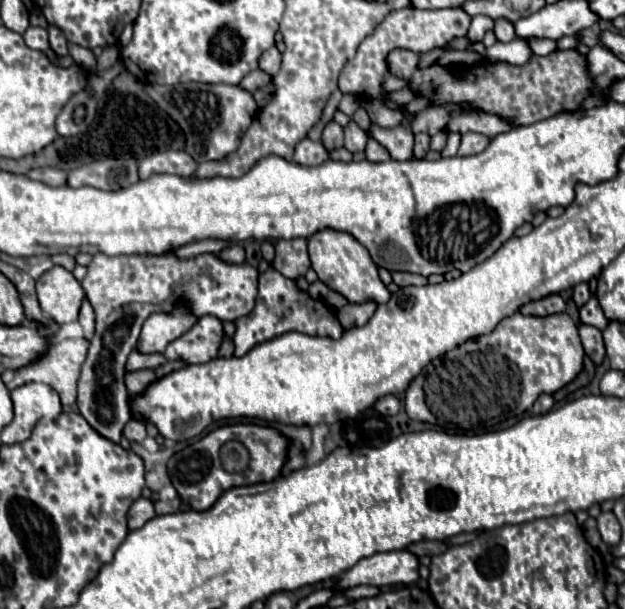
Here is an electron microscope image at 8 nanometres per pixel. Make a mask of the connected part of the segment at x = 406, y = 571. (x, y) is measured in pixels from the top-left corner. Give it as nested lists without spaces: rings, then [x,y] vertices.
[[[408,550],[380,552],[360,560],[354,568],[346,570],[334,584],[338,590],[346,590],[358,584],[390,586],[390,584],[412,584],[418,580],[418,558]]]

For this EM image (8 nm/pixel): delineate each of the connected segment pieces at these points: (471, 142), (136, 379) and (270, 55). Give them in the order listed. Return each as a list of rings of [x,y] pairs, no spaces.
[[[466,132],[466,134],[462,134],[462,142],[460,142],[460,148],[458,148],[458,154],[460,156],[478,154],[478,152],[482,152],[488,146],[488,142],[490,142],[490,138],[484,136],[484,134]]]
[[[134,370],[134,372],[126,372],[124,380],[130,394],[142,394],[146,386],[156,380],[156,374],[152,370]]]
[[[272,46],[272,48],[268,48],[262,56],[260,56],[260,68],[264,70],[264,72],[268,72],[268,74],[276,74],[278,72],[278,68],[280,68],[280,52],[278,52],[278,48],[276,46]]]

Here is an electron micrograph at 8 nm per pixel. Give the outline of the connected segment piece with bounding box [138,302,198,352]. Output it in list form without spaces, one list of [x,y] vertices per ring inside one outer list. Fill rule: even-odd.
[[[176,302],[176,310],[172,314],[152,314],[140,332],[138,350],[140,352],[164,352],[164,348],[188,332],[198,318],[184,310],[184,302]]]

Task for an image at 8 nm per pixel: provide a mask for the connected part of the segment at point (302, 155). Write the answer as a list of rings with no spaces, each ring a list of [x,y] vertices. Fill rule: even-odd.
[[[304,138],[294,152],[294,162],[300,162],[302,166],[320,166],[320,162],[328,160],[328,150],[324,150],[322,142],[312,142],[310,138]]]

